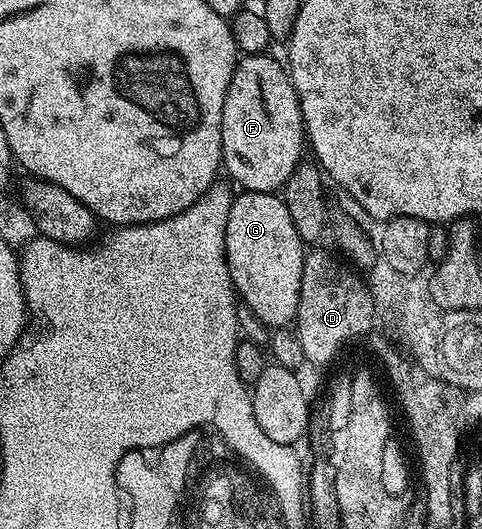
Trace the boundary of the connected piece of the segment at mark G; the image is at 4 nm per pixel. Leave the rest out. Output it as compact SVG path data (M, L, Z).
M244 191L233 200L226 225L226 253L232 285L243 304L269 330L291 326L300 307L306 242L276 193Z

